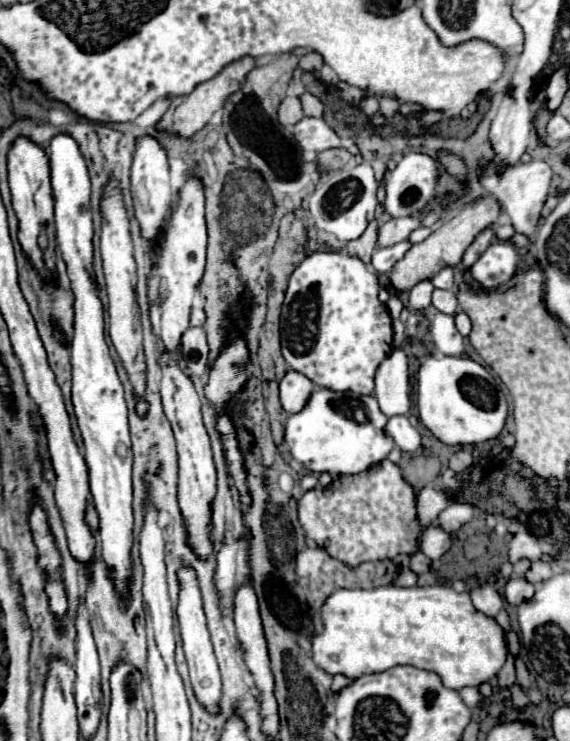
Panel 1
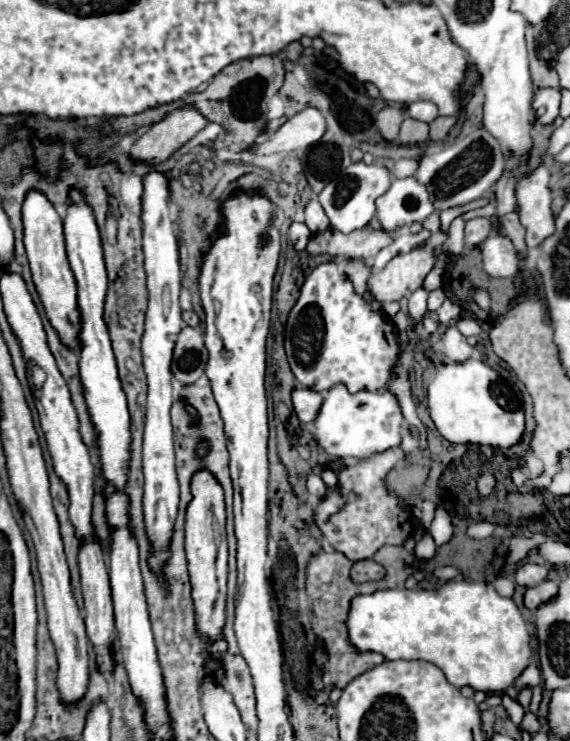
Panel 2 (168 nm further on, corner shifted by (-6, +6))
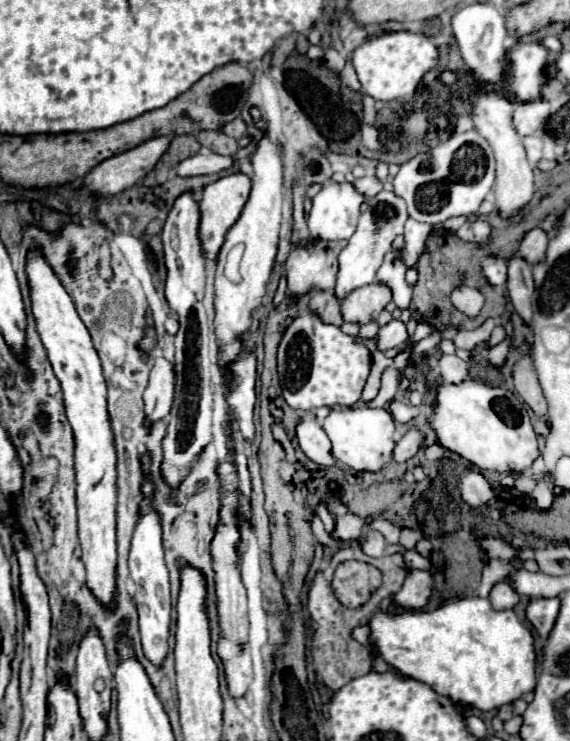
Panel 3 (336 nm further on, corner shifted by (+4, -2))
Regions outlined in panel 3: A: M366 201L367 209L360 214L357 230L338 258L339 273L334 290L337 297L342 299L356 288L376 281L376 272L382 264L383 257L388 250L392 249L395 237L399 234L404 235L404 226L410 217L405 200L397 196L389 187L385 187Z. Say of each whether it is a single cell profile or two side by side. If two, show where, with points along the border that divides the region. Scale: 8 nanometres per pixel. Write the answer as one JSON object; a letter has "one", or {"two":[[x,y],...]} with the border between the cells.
{"A":"one"}

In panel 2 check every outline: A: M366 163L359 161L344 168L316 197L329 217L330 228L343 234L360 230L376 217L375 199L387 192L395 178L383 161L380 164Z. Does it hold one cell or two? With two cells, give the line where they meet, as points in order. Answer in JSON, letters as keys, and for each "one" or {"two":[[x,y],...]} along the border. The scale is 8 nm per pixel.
{"A":"one"}

